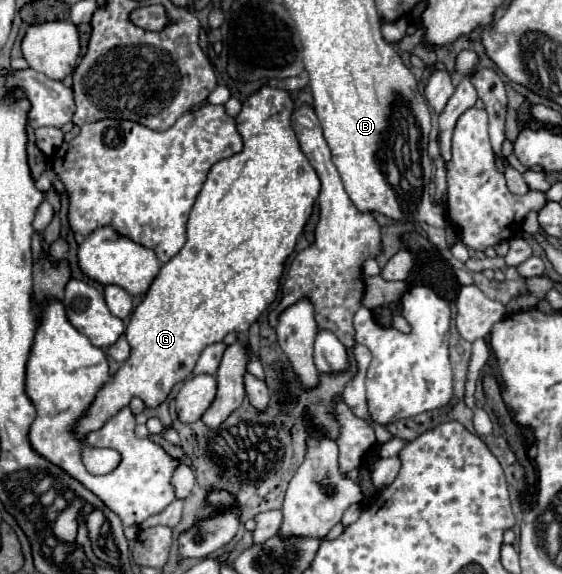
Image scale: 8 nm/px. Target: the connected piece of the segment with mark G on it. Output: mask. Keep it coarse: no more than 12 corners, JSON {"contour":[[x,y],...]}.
{"contour":[[290,94],[242,104],[80,420],[150,408],[274,302],[320,194]]}

